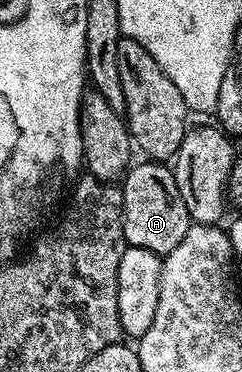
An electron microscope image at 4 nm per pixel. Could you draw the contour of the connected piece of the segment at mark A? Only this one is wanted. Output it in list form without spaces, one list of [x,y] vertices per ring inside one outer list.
[[[162,162],[135,163],[121,181],[122,189],[122,236],[131,248],[152,250],[160,257],[167,256],[180,246],[184,234],[191,226],[188,206],[180,198],[173,171]]]

